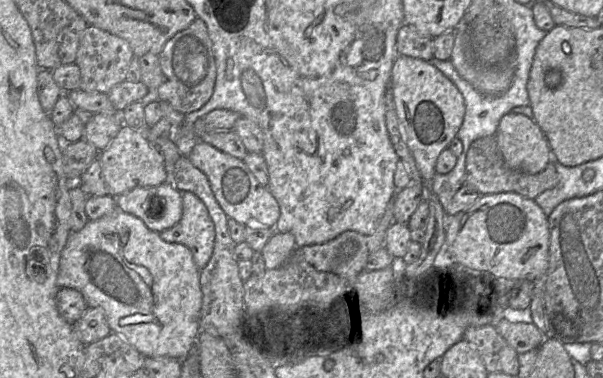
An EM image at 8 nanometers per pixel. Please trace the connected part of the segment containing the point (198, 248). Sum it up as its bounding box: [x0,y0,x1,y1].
[160,192,215,270]

